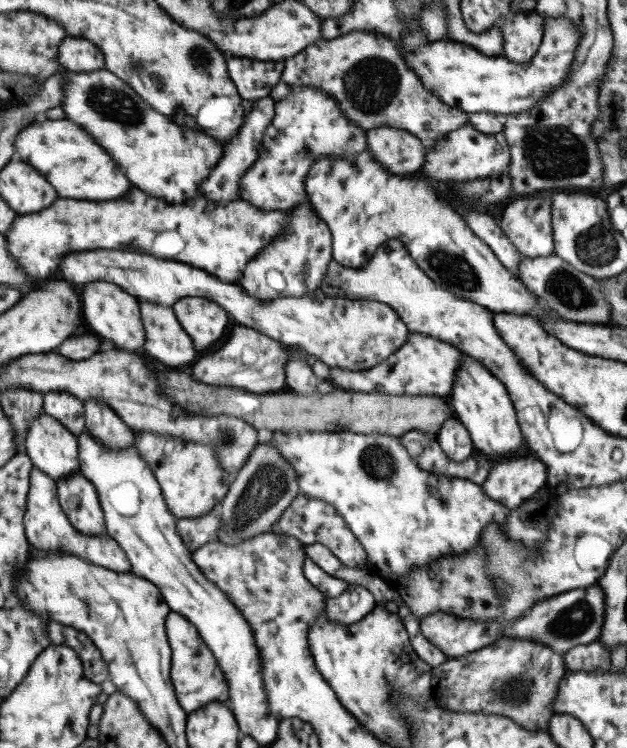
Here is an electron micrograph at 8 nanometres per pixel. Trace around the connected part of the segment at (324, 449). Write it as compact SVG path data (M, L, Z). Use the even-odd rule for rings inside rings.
M305 430L292 431L290 433L275 431L270 438L270 443L274 446L274 449L293 467L299 492L308 496L309 498L316 498L322 500L327 504L330 504L337 514L341 515L345 526L351 531L353 536L359 541L359 544L363 547L363 550L367 555L367 565L373 567L375 575L379 576L381 580L387 578L389 581L401 580L404 582L406 574L415 567L429 566L431 562L435 560L441 560L441 558L447 558L447 556L453 556L457 558L457 555L462 555L472 551L472 548L480 540L480 534L483 528L489 523L503 522L509 514L510 509L505 508L502 504L495 502L492 498L489 498L484 490L481 490L480 485L474 482L460 479L460 478L447 478L445 476L437 476L431 472L425 472L421 470L416 462L412 461L412 458L407 454L406 448L400 443L400 437L389 436L387 434L357 434L353 431L323 431L323 432L309 432Z

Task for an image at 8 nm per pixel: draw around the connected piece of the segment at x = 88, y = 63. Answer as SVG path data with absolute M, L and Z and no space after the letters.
M67 36L58 46L57 60L59 68L74 73L88 73L104 68L101 51L88 40Z

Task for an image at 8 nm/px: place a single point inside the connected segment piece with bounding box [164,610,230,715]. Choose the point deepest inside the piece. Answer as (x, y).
(196, 678)

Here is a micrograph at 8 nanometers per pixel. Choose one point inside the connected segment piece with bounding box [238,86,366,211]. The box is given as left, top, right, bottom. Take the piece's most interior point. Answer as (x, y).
(306, 123)

